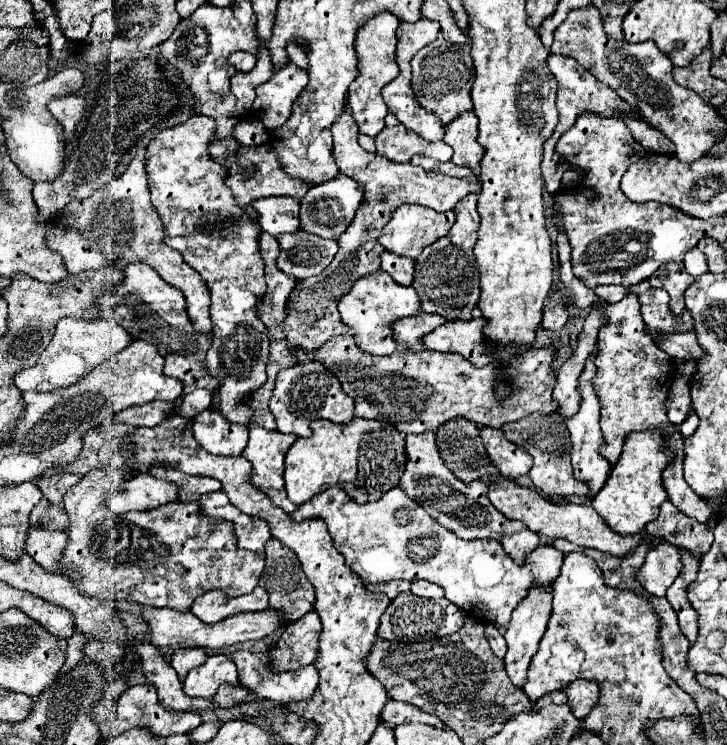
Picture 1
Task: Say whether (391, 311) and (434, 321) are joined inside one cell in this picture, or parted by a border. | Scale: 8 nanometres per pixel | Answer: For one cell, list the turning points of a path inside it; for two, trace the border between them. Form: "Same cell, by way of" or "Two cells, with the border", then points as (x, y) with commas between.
Two cells, with the border (397, 349), (398, 344), (394, 340), (392, 324), (396, 323), (396, 320), (400, 320), (400, 318), (415, 316), (421, 311)

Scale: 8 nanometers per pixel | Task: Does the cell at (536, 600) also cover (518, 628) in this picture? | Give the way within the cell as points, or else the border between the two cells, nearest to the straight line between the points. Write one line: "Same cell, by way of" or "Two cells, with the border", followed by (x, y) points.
Same cell, by way of (525, 614)

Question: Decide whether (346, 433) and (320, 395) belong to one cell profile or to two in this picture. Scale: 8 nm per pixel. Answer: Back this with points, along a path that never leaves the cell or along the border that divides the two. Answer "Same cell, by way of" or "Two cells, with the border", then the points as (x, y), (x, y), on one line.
Two cells, with the border (299, 437), (312, 436), (310, 424), (314, 420), (326, 419), (338, 424), (349, 424), (355, 417)

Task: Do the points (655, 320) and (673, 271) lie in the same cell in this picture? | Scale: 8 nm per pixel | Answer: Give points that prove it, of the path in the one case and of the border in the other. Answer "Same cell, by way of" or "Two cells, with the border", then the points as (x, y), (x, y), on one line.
Two cells, with the border (652, 287), (660, 287), (663, 288), (666, 292), (668, 292), (669, 305), (673, 313), (680, 315), (685, 309)

